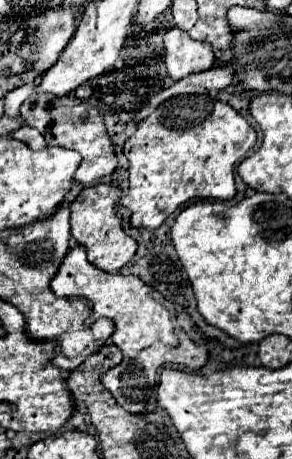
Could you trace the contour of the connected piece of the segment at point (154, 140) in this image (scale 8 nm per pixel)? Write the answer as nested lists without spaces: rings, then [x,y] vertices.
[[[179,95],[161,103],[157,111],[137,125],[137,131],[123,147],[129,159],[129,191],[119,203],[131,211],[131,227],[157,229],[177,207],[195,197],[233,199],[237,193],[233,167],[253,149],[255,139],[257,133],[243,115],[217,99],[213,101],[209,95]]]

